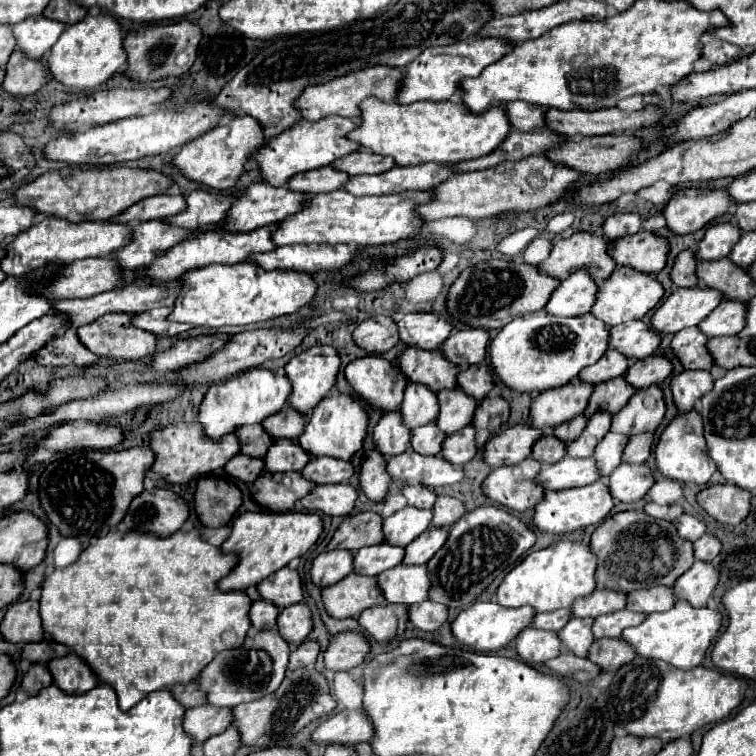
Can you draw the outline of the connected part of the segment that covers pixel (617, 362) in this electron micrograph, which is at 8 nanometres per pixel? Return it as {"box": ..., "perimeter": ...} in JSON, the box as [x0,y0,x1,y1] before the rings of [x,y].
{"box":[580,348,630,384],"perimeter":[[[610,348],[594,366],[586,366],[586,370],[582,370],[580,378],[584,382],[590,382],[590,384],[600,384],[600,382],[606,382],[610,378],[622,376],[626,372],[628,364],[630,362],[628,362],[628,358],[624,354]]]}

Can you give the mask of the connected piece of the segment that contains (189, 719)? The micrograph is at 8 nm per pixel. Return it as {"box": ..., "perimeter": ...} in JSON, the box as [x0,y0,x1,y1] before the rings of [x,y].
{"box":[184,706,232,744],"perimeter":[[[198,706],[194,710],[186,710],[184,718],[184,730],[194,736],[194,744],[204,744],[210,736],[216,736],[224,732],[232,724],[232,708],[220,708],[220,706]]]}

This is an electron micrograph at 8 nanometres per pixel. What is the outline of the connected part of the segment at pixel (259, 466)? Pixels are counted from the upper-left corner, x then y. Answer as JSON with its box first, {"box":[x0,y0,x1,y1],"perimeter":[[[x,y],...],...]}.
{"box":[224,454,264,482],"perimeter":[[[238,454],[224,466],[224,470],[232,478],[238,478],[242,482],[254,482],[264,472],[264,462],[260,458],[250,458],[250,456]]]}

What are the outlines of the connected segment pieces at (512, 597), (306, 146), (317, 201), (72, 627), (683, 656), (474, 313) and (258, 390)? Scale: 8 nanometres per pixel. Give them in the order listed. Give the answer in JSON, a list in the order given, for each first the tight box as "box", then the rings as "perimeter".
[{"box":[498,540,598,612],"perimeter":[[[560,540],[544,550],[528,554],[500,584],[498,604],[506,608],[532,606],[536,612],[552,612],[558,608],[570,608],[580,596],[588,596],[594,588],[594,572],[598,560],[588,544],[578,544],[572,540]]]},{"box":[254,116,360,186],"perimeter":[[[326,116],[316,122],[302,120],[298,122],[298,126],[290,126],[290,130],[284,130],[276,138],[272,138],[270,146],[262,146],[262,150],[254,154],[254,162],[258,164],[264,182],[268,182],[270,186],[286,186],[294,174],[328,166],[334,160],[360,148],[356,142],[346,138],[346,134],[354,128],[356,124],[350,118],[342,118],[342,116]]]},{"box":[272,190,432,246],"perimeter":[[[334,190],[330,194],[312,196],[298,214],[284,218],[278,222],[276,232],[272,234],[276,246],[286,244],[392,244],[402,238],[410,238],[420,234],[418,228],[422,220],[416,216],[414,208],[426,202],[432,196],[430,190],[426,192],[402,192],[392,196],[352,196],[346,190]]]},{"box":[40,528,252,710],"perimeter":[[[196,528],[190,532],[178,530],[166,538],[136,530],[110,530],[104,538],[92,542],[74,564],[56,568],[46,576],[40,598],[42,624],[56,642],[66,644],[74,654],[90,662],[100,682],[114,686],[120,708],[130,710],[154,690],[198,678],[214,654],[244,642],[252,626],[248,618],[252,600],[240,590],[218,590],[218,582],[236,564],[236,554],[224,554],[208,544]]]},{"box":[622,600,722,670],"perimeter":[[[682,600],[676,602],[674,608],[666,612],[654,612],[646,616],[646,620],[638,626],[626,628],[622,638],[628,640],[638,656],[644,658],[658,658],[676,668],[692,670],[702,664],[706,650],[710,648],[712,640],[718,636],[722,628],[722,614],[712,608],[694,608]]]},{"box":[448,260,560,330],"perimeter":[[[484,260],[468,266],[460,278],[452,284],[448,294],[448,314],[456,324],[472,328],[498,330],[526,312],[538,312],[550,300],[550,294],[558,288],[560,280],[544,276],[538,266],[516,264],[506,260]]]},{"box":[198,368,290,438],"perimeter":[[[252,368],[244,376],[234,376],[230,380],[212,384],[200,404],[198,422],[204,426],[206,436],[222,438],[224,434],[238,430],[238,426],[264,422],[266,416],[272,416],[278,410],[282,410],[288,396],[290,396],[290,380],[286,376],[278,376],[272,370],[264,368]]]}]

